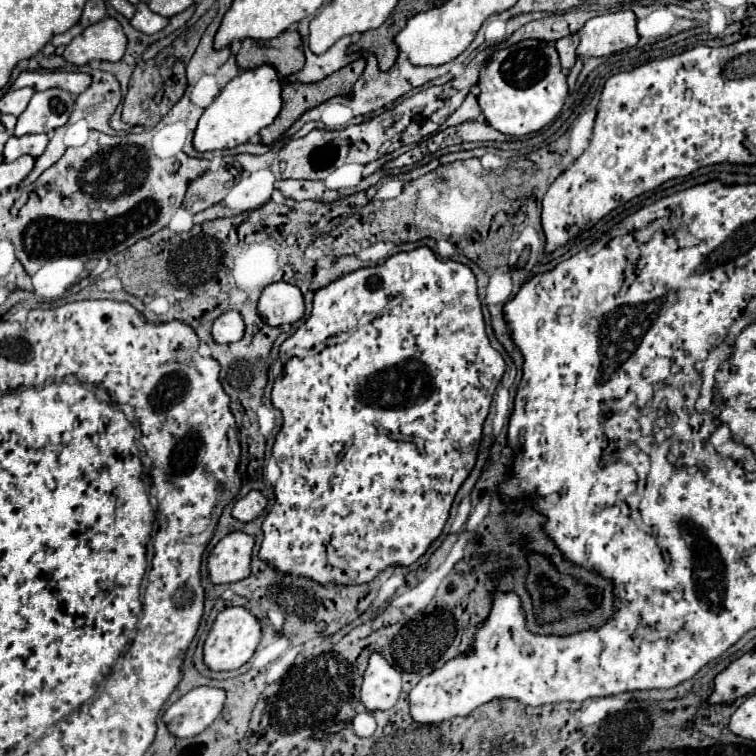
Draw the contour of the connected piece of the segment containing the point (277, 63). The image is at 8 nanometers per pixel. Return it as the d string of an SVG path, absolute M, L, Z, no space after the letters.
M285 30L271 40L243 40L243 46L237 54L239 68L249 70L263 62L271 62L279 70L279 76L299 72L305 62L301 34L297 30Z

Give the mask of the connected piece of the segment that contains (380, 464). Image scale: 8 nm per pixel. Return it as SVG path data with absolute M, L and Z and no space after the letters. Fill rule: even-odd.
M419 246L411 252L393 254L383 264L345 274L329 286L317 290L311 316L281 344L279 356L283 362L283 374L273 384L271 402L283 414L283 428L275 436L273 444L273 456L281 468L281 478L275 484L275 504L267 514L267 522L263 522L265 538L259 558L281 574L303 576L323 586L331 582L363 584L371 582L387 566L415 564L443 532L455 494L477 462L483 422L489 414L493 392L505 372L505 360L491 346L485 332L485 320L471 268L453 260L441 260L427 246ZM413 438L421 438L425 442L425 452L417 450Z

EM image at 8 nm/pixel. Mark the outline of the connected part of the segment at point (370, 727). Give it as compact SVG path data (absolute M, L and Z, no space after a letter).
M369 712L357 714L357 716L353 718L353 730L355 730L355 734L361 736L361 738L373 736L373 732L375 732L375 718L373 718L373 714L369 714Z

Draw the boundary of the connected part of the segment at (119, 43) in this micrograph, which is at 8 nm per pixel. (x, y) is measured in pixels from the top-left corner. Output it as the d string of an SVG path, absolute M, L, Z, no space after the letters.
M103 18L75 36L67 44L63 58L75 66L83 66L91 60L119 62L125 54L125 46L127 36L123 34L121 24L115 18Z

